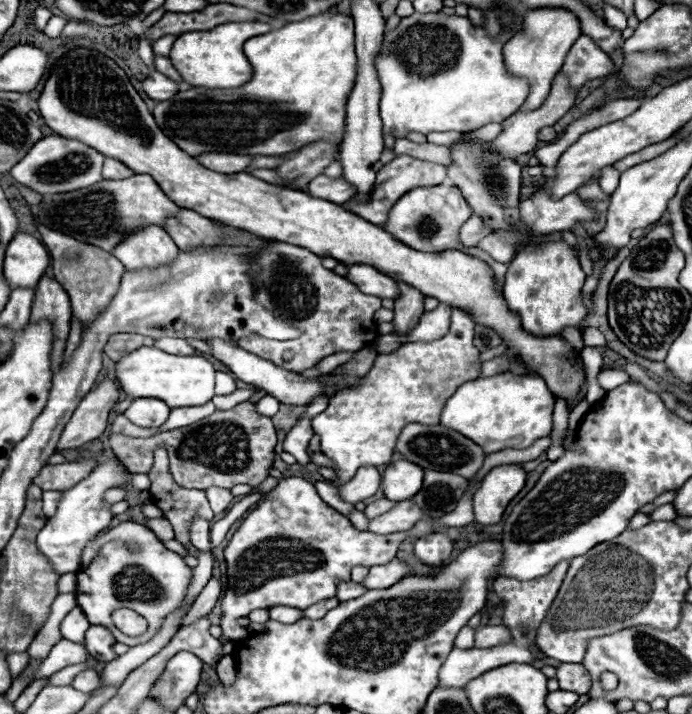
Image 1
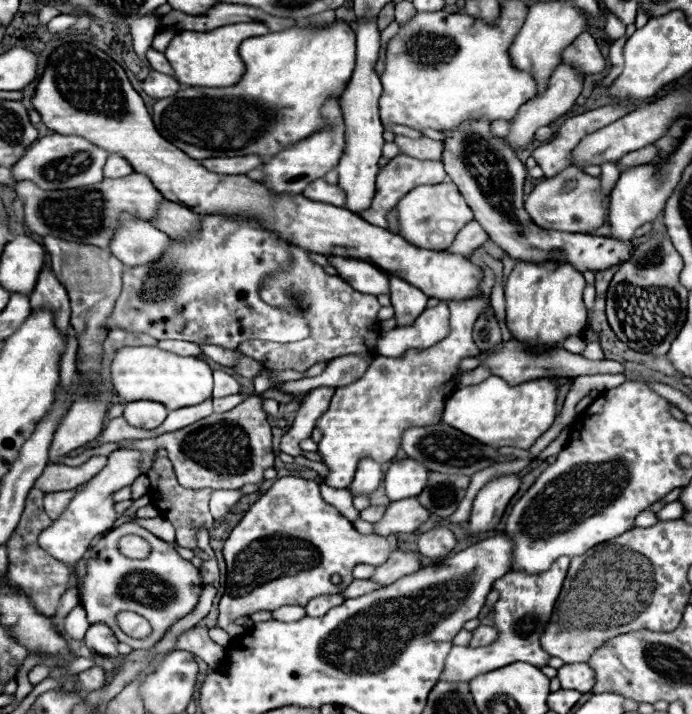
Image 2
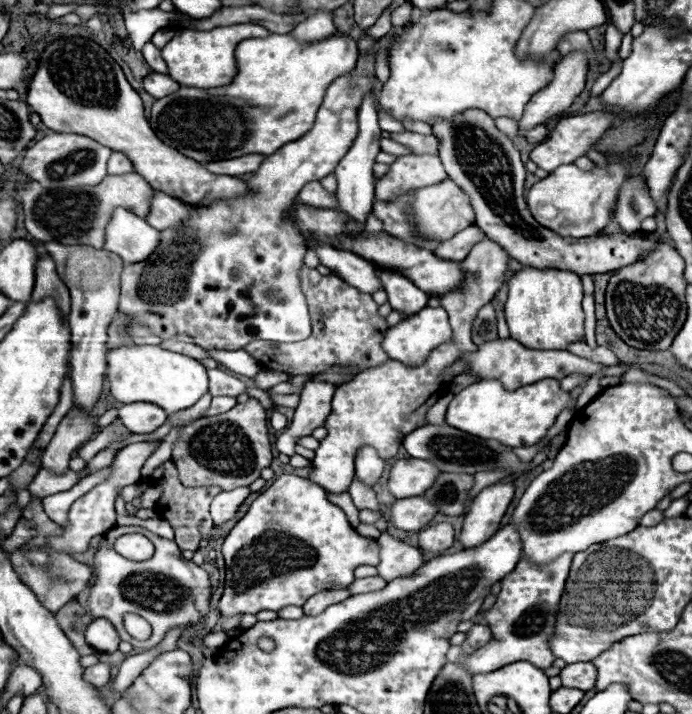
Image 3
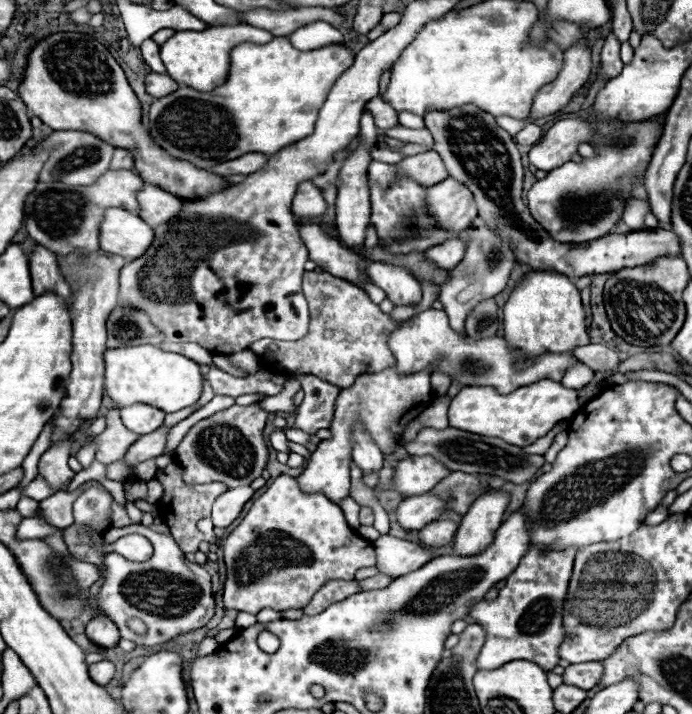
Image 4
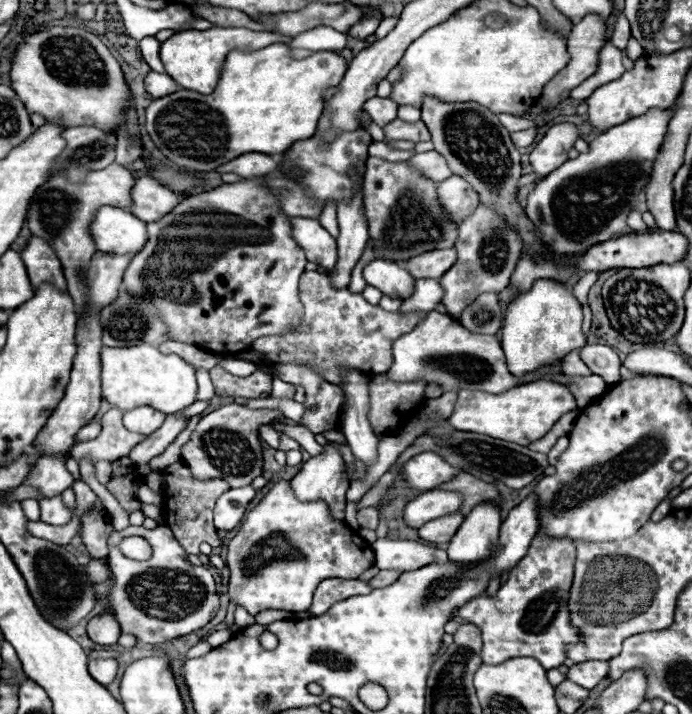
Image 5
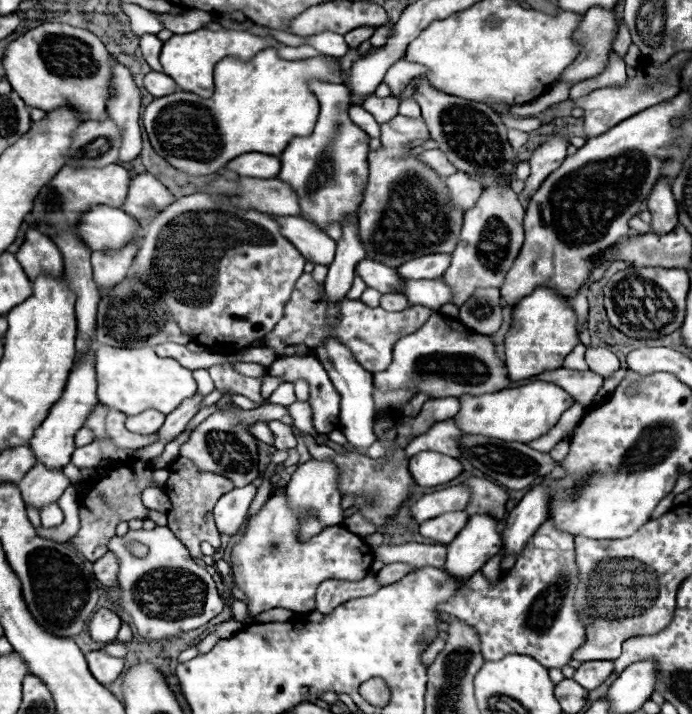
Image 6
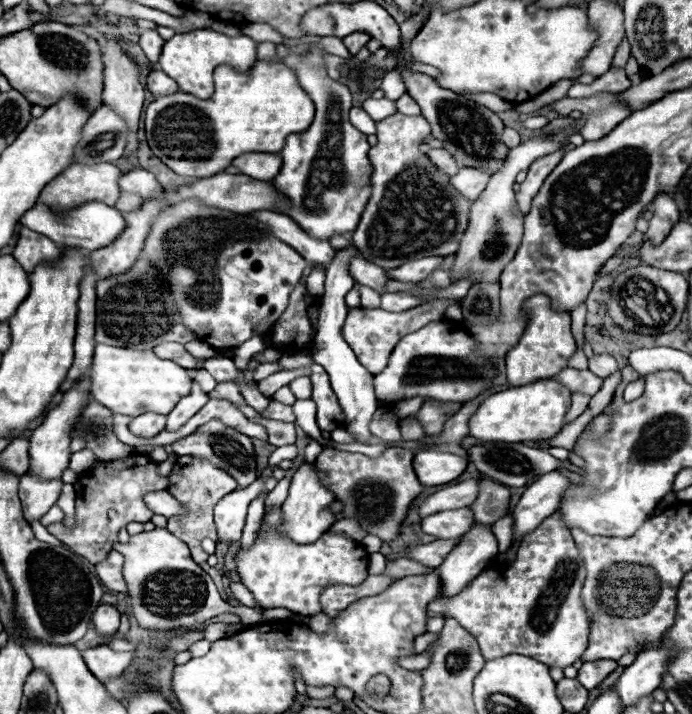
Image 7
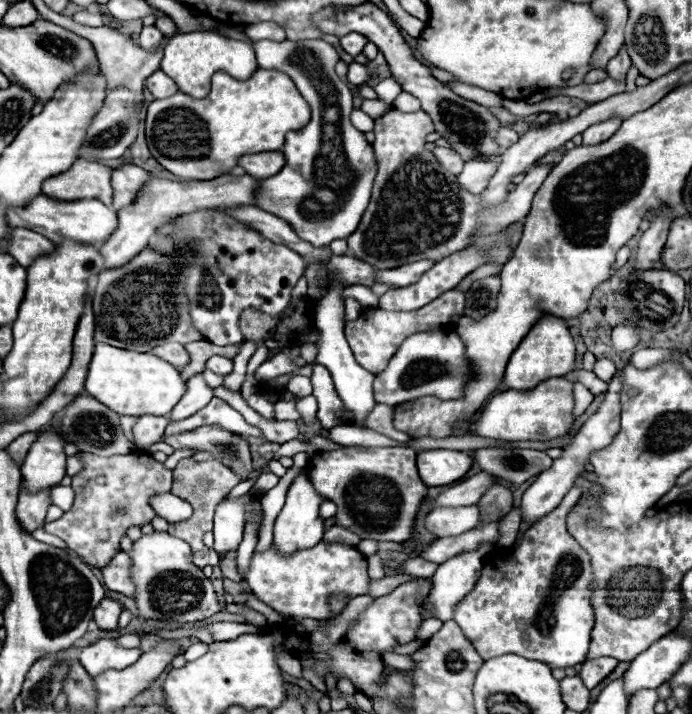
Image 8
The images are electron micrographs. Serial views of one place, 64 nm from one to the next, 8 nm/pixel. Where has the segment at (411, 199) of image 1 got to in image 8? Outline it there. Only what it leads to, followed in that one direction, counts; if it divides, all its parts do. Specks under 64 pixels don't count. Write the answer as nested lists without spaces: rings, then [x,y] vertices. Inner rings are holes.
[[[500,156],[468,160],[464,164],[464,170],[458,174],[458,182],[464,188],[468,188],[468,192],[480,194],[488,186],[488,180],[496,174],[498,166],[500,166]]]

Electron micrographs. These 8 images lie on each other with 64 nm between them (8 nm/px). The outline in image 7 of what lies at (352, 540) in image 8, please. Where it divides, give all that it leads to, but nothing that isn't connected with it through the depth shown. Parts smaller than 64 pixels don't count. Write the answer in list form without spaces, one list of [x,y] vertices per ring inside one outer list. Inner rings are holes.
[[[338,520],[336,524],[332,524],[332,530],[330,532],[336,532],[336,534],[344,534],[344,536],[348,536],[348,538],[354,538],[356,542],[360,542],[364,536],[366,536],[366,532],[358,526],[358,522],[354,520]]]

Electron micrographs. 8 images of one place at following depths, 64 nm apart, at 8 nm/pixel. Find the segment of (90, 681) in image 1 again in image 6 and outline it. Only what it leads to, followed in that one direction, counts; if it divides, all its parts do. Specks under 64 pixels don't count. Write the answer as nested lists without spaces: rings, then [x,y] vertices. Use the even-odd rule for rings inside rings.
[[[104,650],[86,652],[86,660],[88,660],[90,672],[102,684],[112,684],[122,674],[122,668],[124,668],[124,658],[108,656]]]

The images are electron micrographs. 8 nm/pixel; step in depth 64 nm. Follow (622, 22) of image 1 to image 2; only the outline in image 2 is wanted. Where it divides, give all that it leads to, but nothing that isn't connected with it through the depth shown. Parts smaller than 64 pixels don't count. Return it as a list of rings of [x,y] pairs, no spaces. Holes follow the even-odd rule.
[[[608,12],[608,16],[606,16],[606,28],[604,28],[604,32],[606,32],[606,36],[610,38],[610,42],[616,42],[616,40],[620,40],[622,36],[624,36],[624,32],[626,32],[626,28],[624,28],[624,24],[616,18],[616,16],[612,16],[610,12]]]

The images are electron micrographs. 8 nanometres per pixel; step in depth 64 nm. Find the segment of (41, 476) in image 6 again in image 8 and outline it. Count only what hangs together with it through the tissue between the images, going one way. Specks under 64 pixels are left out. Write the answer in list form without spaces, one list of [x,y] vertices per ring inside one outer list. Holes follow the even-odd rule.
[[[42,490],[36,494],[28,494],[28,492],[20,492],[18,504],[16,504],[16,516],[20,520],[20,526],[32,534],[36,528],[44,526],[44,518],[46,518],[46,510],[52,504],[50,502],[50,492]]]

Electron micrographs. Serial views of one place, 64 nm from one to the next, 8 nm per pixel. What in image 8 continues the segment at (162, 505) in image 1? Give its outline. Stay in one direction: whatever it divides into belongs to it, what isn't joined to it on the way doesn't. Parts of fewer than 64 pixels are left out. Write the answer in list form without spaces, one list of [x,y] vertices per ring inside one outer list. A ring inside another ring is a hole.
[[[198,452],[192,458],[184,458],[174,468],[172,494],[190,502],[192,508],[194,508],[194,514],[186,522],[170,524],[168,532],[178,534],[178,538],[186,540],[192,546],[193,562],[200,568],[204,568],[208,564],[208,548],[202,544],[202,536],[204,536],[204,532],[212,530],[212,518],[214,518],[214,512],[216,512],[216,504],[220,504],[220,500],[224,500],[226,494],[240,482],[242,482],[242,478],[238,474],[234,474],[232,468],[224,466],[220,460],[216,460],[208,452]]]

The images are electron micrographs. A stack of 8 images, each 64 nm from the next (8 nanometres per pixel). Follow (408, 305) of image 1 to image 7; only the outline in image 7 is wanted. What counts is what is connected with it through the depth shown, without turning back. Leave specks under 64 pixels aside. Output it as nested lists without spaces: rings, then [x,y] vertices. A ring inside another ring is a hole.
[[[354,258],[354,260],[350,260],[348,272],[350,272],[350,276],[352,276],[358,284],[370,286],[370,288],[374,288],[374,290],[378,290],[378,292],[380,292],[380,290],[384,288],[384,284],[388,282],[386,270],[380,268],[380,266],[376,266],[376,264],[372,264],[372,262],[368,262],[368,260],[364,260],[364,258]]]

